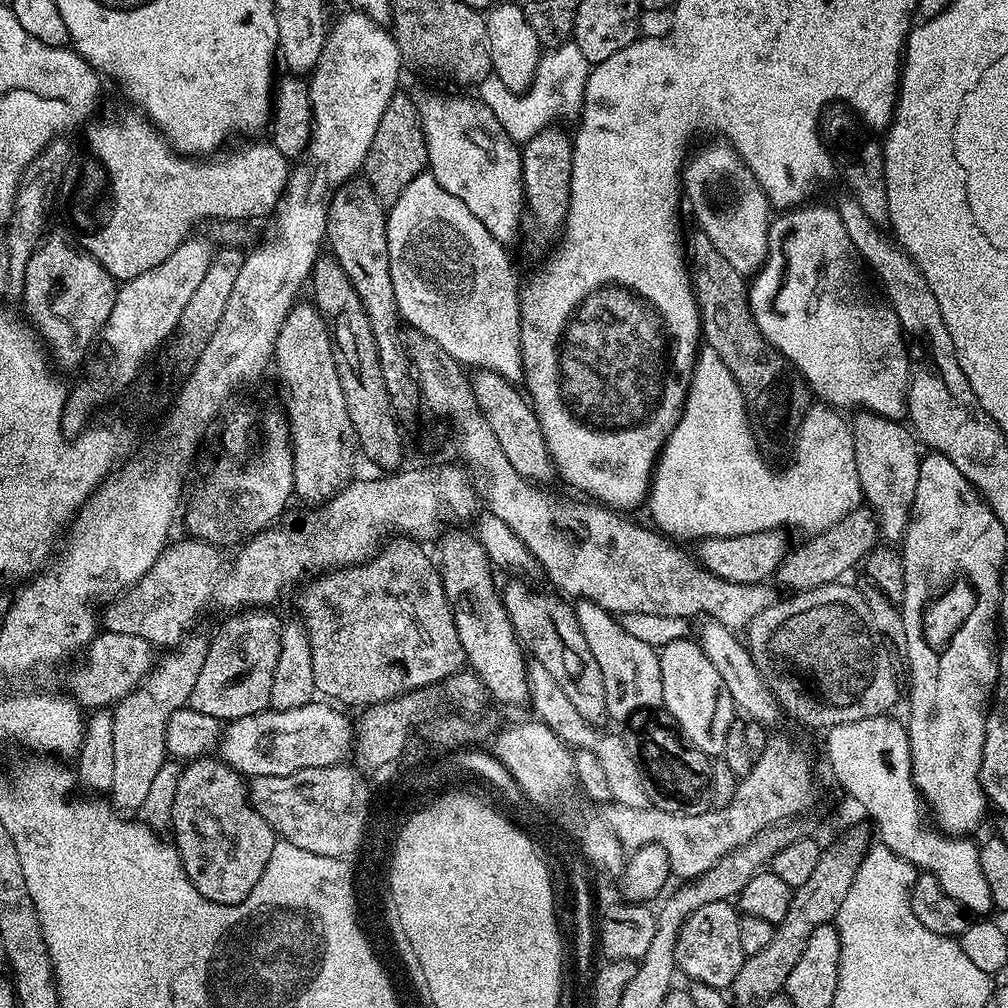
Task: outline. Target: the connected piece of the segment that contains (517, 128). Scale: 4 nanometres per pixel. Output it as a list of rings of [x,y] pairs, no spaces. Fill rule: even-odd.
[[[569,42],[557,48],[547,49],[541,55],[538,70],[534,74],[534,82],[525,92],[506,90],[506,86],[502,86],[498,77],[491,75],[478,85],[478,96],[494,114],[494,118],[498,118],[510,139],[526,142],[553,123],[552,115],[556,112],[556,100],[552,97],[552,88],[559,86],[560,76],[583,77],[589,68],[588,60],[582,58],[582,50],[578,50],[575,42]]]

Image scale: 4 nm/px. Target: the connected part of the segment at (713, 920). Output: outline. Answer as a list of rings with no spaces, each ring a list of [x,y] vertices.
[[[727,900],[703,904],[697,912],[690,914],[690,918],[682,926],[676,943],[676,967],[681,973],[689,976],[689,981],[705,983],[706,986],[721,990],[731,989],[738,970],[742,970],[746,959],[742,950],[742,941],[738,939],[738,926],[741,913]]]

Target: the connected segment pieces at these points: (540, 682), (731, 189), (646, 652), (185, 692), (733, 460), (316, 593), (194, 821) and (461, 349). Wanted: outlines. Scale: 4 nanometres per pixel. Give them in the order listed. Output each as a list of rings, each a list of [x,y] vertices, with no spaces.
[[[532,662],[528,664],[528,698],[530,708],[533,708],[535,719],[542,721],[559,740],[564,741],[569,748],[581,752],[593,752],[606,773],[610,785],[610,794],[615,803],[635,808],[649,807],[650,801],[644,789],[644,779],[640,774],[640,767],[628,745],[624,743],[623,735],[611,736],[608,732],[600,732],[597,725],[587,724],[578,714],[568,695],[560,689],[558,681],[546,671],[546,666]]]
[[[716,142],[720,144],[708,144],[687,157],[682,169],[682,192],[686,197],[686,204],[692,207],[696,215],[699,231],[714,242],[714,250],[734,266],[745,278],[751,277],[759,272],[761,264],[768,258],[768,225],[770,223],[770,205],[768,196],[762,190],[762,186],[754,178],[754,174],[742,162],[742,158],[732,145],[727,142]]]
[[[580,598],[574,607],[582,638],[586,638],[586,646],[590,646],[590,654],[594,654],[598,670],[602,670],[602,682],[606,682],[608,716],[622,720],[638,710],[659,709],[664,703],[659,651],[642,642],[642,638],[634,638],[634,634],[629,634],[619,619],[602,606]]]
[[[196,635],[185,636],[178,650],[161,655],[164,657],[155,661],[147,678],[125,700],[115,705],[112,712],[115,765],[110,800],[121,813],[139,813],[150,785],[168,756],[166,726],[170,714],[187,705],[194,682],[198,682],[198,674],[202,671],[202,662],[206,662],[209,637]]]
[[[701,347],[696,366],[692,369],[692,381],[688,384],[688,397],[680,421],[674,426],[656,461],[650,495],[646,500],[646,508],[652,511],[651,523],[664,524],[663,531],[673,537],[695,538],[770,532],[783,529],[783,524],[801,528],[804,534],[815,534],[834,526],[862,504],[858,466],[854,466],[854,438],[849,421],[843,420],[837,409],[831,406],[816,407],[809,407],[796,432],[791,449],[796,461],[789,466],[788,472],[775,472],[764,461],[765,453],[748,424],[744,395],[734,374],[726,370],[726,362],[722,362],[713,348]]]
[[[411,538],[396,539],[400,540],[390,541],[388,548],[381,547],[375,556],[365,559],[358,564],[325,571],[323,574],[312,578],[316,580],[309,579],[307,583],[299,589],[299,591],[301,590],[301,617],[299,616],[299,619],[302,621],[304,629],[307,630],[308,637],[310,638],[310,658],[314,662],[316,691],[321,697],[327,698],[337,705],[345,706],[344,704],[353,704],[356,710],[363,710],[376,704],[386,704],[389,700],[394,700],[398,696],[408,695],[409,692],[428,690],[431,684],[437,683],[436,685],[439,685],[441,682],[447,680],[448,677],[455,676],[457,672],[465,667],[466,661],[464,651],[462,650],[462,642],[458,642],[458,626],[454,622],[454,614],[452,613],[448,595],[444,589],[444,583],[440,577],[440,569],[437,561],[433,559],[433,557],[431,560],[431,558],[424,553],[425,545],[423,543]]]
[[[218,758],[193,760],[181,771],[178,790],[174,794],[171,835],[176,836],[176,853],[198,894],[219,904],[242,902],[250,894],[250,890],[258,886],[258,878],[262,878],[262,870],[266,870],[266,862],[270,862],[270,854],[274,854],[278,839],[276,831],[268,825],[266,818],[262,818],[262,814],[258,814],[258,810],[254,810],[248,800],[245,777]]]
[[[427,170],[420,172],[418,178],[414,178],[414,182],[410,182],[406,186],[406,190],[402,190],[402,194],[398,194],[396,201],[387,209],[386,215],[388,218],[386,238],[388,239],[388,253],[390,254],[390,282],[394,286],[394,298],[403,323],[407,327],[409,324],[410,327],[416,328],[412,330],[417,333],[438,342],[438,346],[442,346],[442,350],[446,350],[448,357],[461,366],[469,366],[468,364],[470,364],[469,367],[475,369],[489,368],[498,374],[502,374],[502,378],[507,380],[523,381],[524,363],[520,353],[521,289],[516,288],[516,272],[512,269],[511,258],[508,257],[509,249],[496,240],[494,234],[490,234],[490,230],[486,230],[486,226],[482,226],[482,222],[478,222],[478,218],[474,218],[474,214],[470,214],[470,206],[466,206],[466,202],[454,198],[454,194],[450,194],[450,190],[442,190],[442,186],[438,186],[436,179]]]

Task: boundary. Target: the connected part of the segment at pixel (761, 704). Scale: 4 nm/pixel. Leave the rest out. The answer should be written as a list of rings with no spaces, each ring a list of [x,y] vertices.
[[[705,619],[701,624],[704,625],[698,628],[700,649],[704,651],[706,658],[710,658],[710,662],[714,662],[714,670],[722,674],[722,682],[726,682],[726,690],[730,690],[730,698],[736,703],[737,709],[748,720],[772,726],[772,723],[782,716],[782,709],[772,689],[764,681],[764,675],[758,670],[758,666],[754,666],[745,641],[741,637],[739,640],[736,637],[739,635],[733,629],[722,626],[716,620]]]

